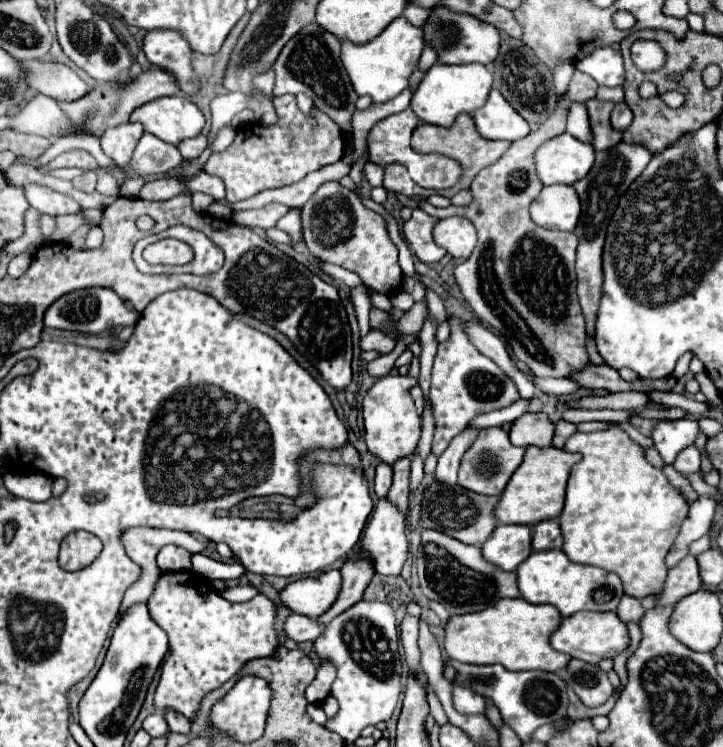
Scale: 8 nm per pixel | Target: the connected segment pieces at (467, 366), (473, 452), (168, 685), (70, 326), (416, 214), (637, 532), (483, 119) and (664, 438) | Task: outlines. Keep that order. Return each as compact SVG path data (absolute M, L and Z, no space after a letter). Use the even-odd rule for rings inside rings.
M451 323L451 335L447 341L439 345L435 355L429 397L437 425L431 452L439 457L449 445L449 441L459 431L463 431L473 417L511 405L519 399L519 393L513 381L495 363L491 363L491 359L487 359L483 353L475 349L475 345L469 341L469 335L463 329L463 323Z
M487 427L479 433L475 443L463 455L457 483L461 487L475 491L475 493L481 493L481 495L501 495L509 477L519 467L519 463L523 461L523 453L525 453L523 447L511 445L507 431L503 431L501 427Z
M191 571L161 573L147 607L155 623L167 633L171 653L161 663L161 679L153 701L157 713L179 711L193 721L207 693L241 671L249 659L271 657L281 645L275 631L277 605L269 597L257 595L245 603L231 603Z
M91 287L83 291L71 291L63 297L59 297L47 311L45 311L45 325L55 329L67 329L67 331L79 331L79 333L103 333L113 327L125 327L137 323L139 313L125 307L123 299L113 289L103 287Z
M413 209L413 217L405 221L403 225L403 237L409 243L411 251L423 261L423 263L435 263L441 261L445 255L445 249L437 247L431 231L435 227L437 219L427 215L423 209Z
M611 423L607 429L597 433L575 433L571 439L567 439L563 449L579 451L583 455L583 459L571 469L565 507L559 515L565 555L575 563L597 565L617 573L623 581L625 593L631 597L643 599L645 595L659 593L667 579L665 555L669 553L681 523L689 513L689 503L675 487L671 487L661 469L655 469L651 463L647 463L643 447L633 441L617 423Z
M493 89L487 103L473 113L475 127L481 137L493 141L515 141L529 133L527 121Z
M685 417L682 419L665 421L659 423L653 429L653 441L655 441L655 449L661 453L663 461L667 465L673 463L673 459L677 459L679 451L683 451L689 445L695 445L700 427L697 420Z

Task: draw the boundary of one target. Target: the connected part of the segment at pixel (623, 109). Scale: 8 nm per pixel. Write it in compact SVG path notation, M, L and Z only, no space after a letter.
M625 103L615 105L615 109L611 111L611 127L615 131L625 131L629 127L631 119L633 119L633 113L631 113L631 109Z

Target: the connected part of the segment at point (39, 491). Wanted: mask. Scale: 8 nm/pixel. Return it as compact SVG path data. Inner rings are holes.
M3 473L3 482L9 493L29 501L47 501L53 495L53 479L45 473Z

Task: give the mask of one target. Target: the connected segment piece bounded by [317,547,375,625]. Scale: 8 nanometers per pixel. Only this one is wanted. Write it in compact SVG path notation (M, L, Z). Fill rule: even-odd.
M357 547L349 553L347 561L341 567L341 575L343 575L343 587L339 593L339 599L333 603L333 607L323 613L317 621L321 623L329 623L331 619L335 619L339 613L343 613L347 607L353 607L355 601L363 599L363 591L367 589L367 585L371 583L373 575L375 575L375 567L371 563L369 555L363 555L363 551L359 551Z

